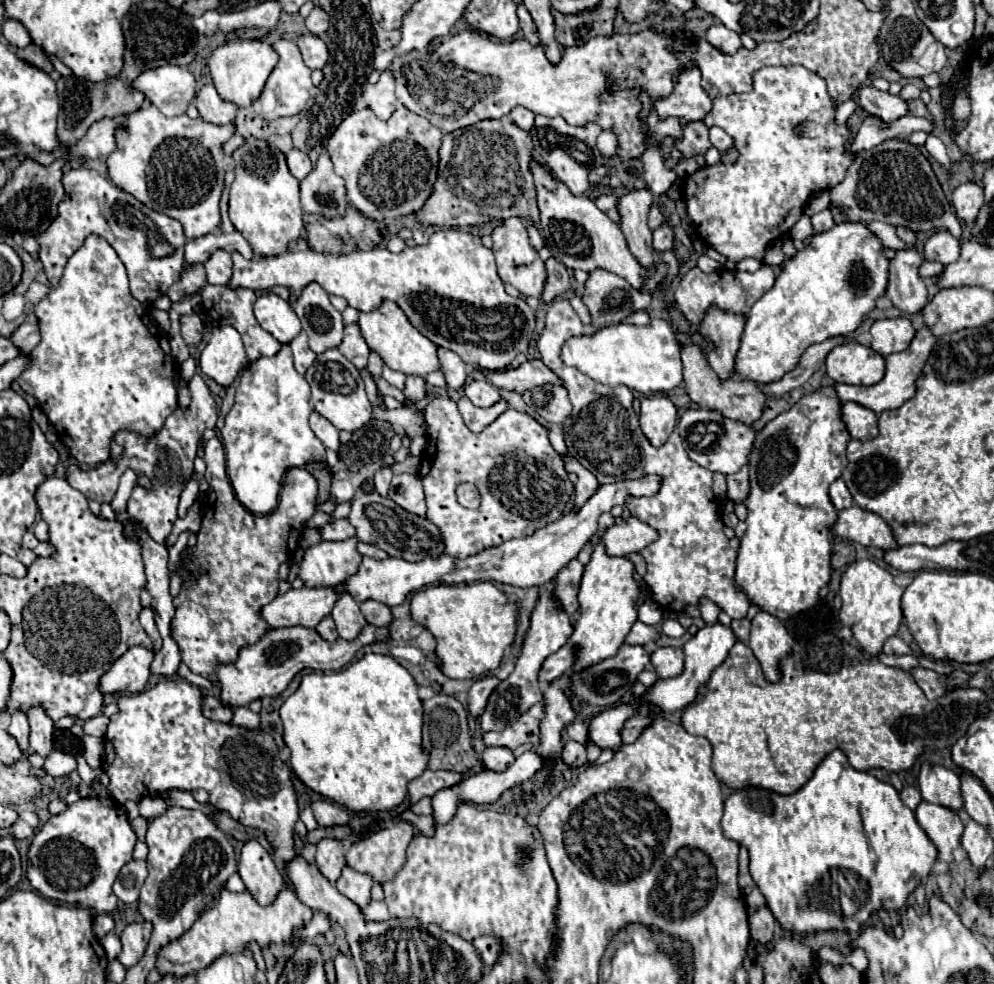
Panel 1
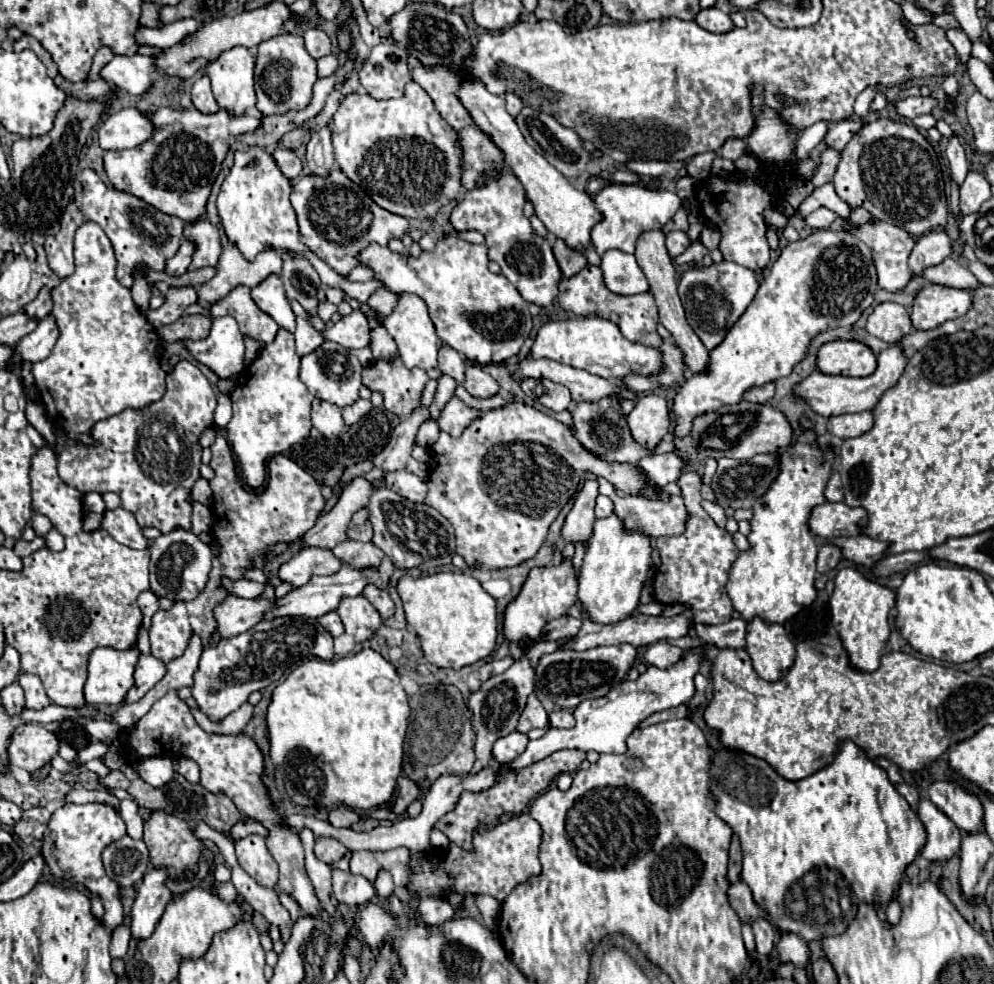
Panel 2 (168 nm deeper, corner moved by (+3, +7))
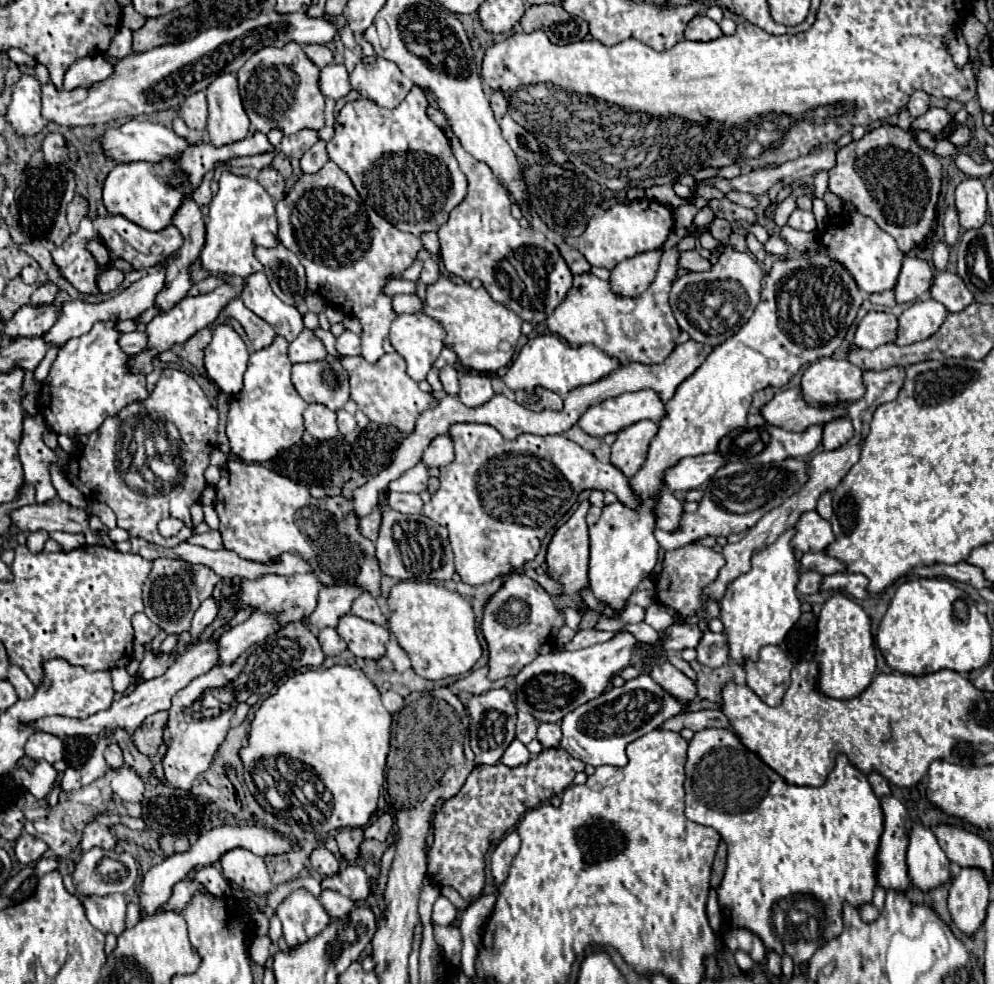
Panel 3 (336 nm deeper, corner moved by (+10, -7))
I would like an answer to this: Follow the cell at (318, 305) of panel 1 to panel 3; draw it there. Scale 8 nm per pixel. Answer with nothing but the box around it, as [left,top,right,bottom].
[256,244,306,304]

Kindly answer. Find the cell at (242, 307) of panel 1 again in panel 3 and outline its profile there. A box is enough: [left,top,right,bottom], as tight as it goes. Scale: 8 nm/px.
[214,298,276,350]

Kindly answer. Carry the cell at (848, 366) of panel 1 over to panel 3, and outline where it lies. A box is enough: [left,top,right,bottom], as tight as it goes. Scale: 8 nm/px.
[800,358,864,404]

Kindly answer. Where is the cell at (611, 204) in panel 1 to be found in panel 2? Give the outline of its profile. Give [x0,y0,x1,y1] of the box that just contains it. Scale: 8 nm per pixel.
[591,184,681,254]

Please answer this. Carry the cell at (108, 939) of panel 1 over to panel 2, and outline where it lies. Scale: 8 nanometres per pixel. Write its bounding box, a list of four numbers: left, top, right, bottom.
[41,804,125,932]

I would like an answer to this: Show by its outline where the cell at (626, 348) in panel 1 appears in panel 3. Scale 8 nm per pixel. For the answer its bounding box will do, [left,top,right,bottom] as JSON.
[502,334,620,396]

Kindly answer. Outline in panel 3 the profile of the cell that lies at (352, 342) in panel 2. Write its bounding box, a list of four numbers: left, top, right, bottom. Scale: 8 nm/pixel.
[336,330,360,356]

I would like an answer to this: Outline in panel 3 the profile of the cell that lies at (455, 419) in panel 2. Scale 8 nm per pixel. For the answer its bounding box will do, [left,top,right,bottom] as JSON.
[422,434,454,468]

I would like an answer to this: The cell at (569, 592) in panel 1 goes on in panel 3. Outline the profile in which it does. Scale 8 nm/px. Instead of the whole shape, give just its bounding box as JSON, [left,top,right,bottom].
[482,572,564,680]

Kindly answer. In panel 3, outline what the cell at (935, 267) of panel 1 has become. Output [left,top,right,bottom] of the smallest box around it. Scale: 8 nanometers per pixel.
[930,270,974,312]

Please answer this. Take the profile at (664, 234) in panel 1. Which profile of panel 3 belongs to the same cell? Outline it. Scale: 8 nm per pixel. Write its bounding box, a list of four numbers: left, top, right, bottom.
[680,250,712,272]

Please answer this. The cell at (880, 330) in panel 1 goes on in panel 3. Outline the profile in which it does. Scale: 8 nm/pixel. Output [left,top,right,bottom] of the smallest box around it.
[854,312,898,350]

